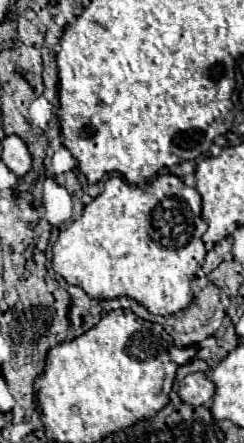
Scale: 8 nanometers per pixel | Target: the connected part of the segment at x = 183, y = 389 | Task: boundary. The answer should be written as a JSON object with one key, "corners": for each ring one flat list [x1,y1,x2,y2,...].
{"corners":[[191,373,179,385,179,397,189,405,205,405,213,399,215,385,207,379,205,373]]}

